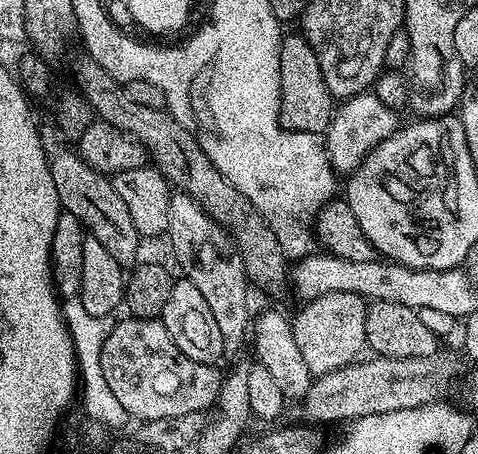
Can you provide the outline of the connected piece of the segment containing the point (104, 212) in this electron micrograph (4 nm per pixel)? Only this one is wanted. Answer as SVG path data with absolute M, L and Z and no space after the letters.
M47 121L39 127L41 145L47 154L49 173L57 185L57 197L63 211L73 213L84 225L90 238L101 241L102 247L125 269L136 262L141 236L129 217L125 201L121 201L114 182L97 169L93 169L79 155L78 150L59 132L54 122Z

